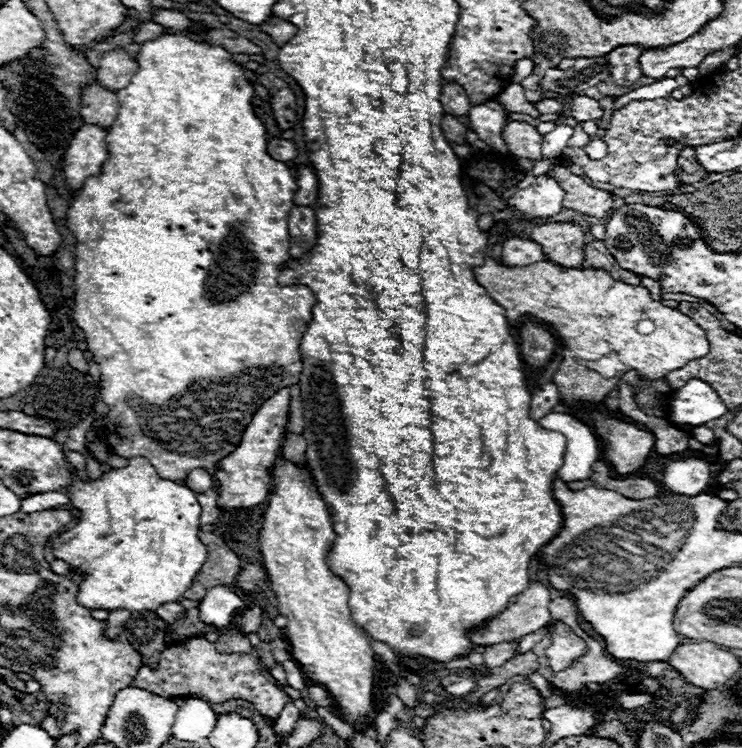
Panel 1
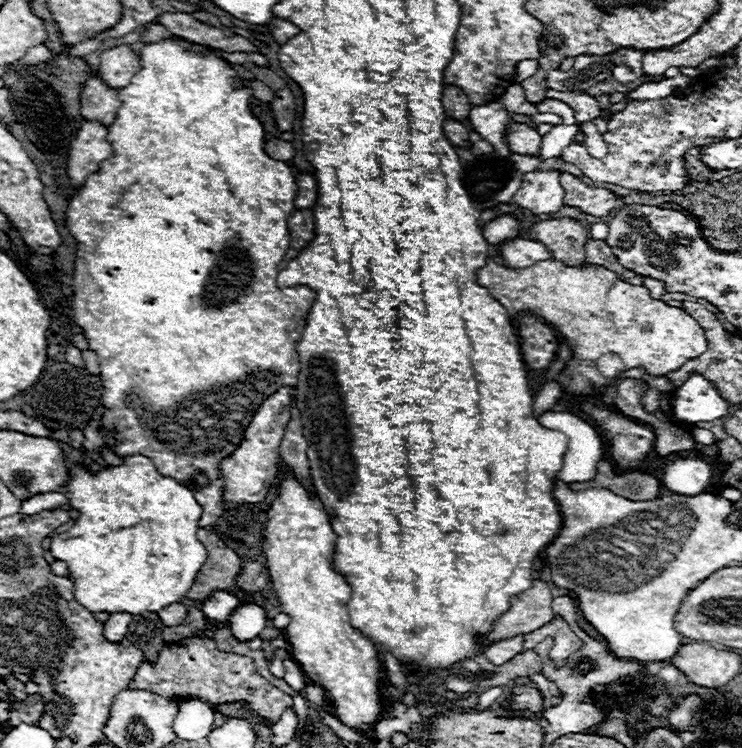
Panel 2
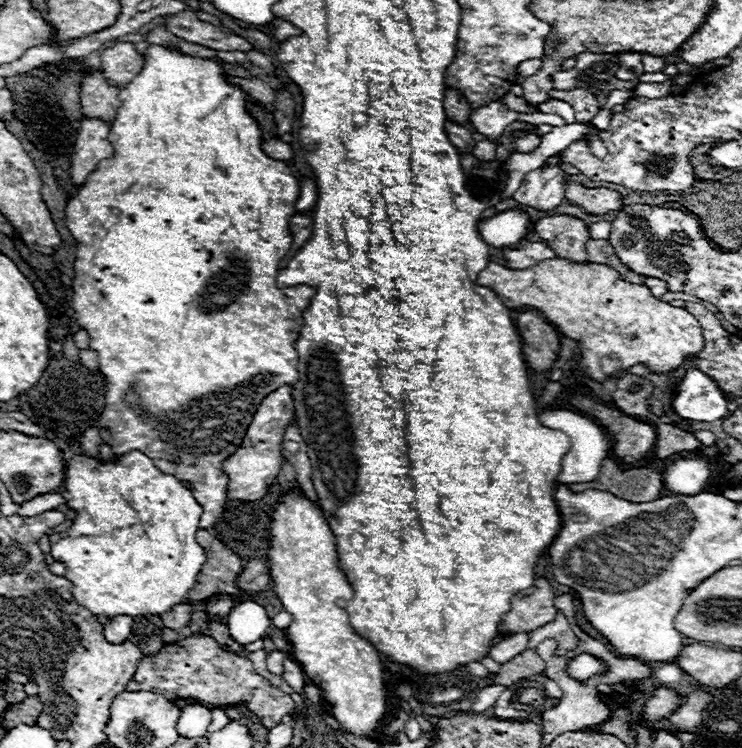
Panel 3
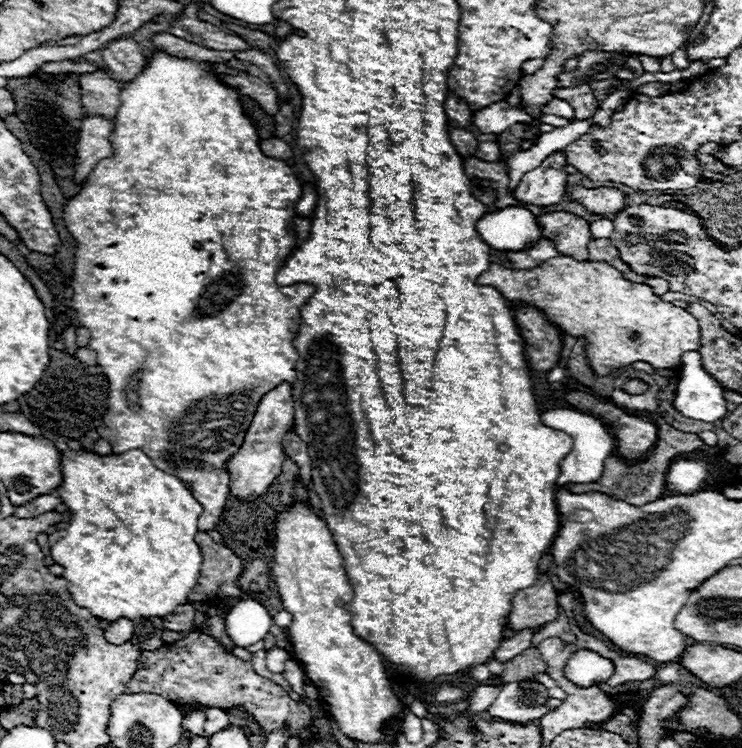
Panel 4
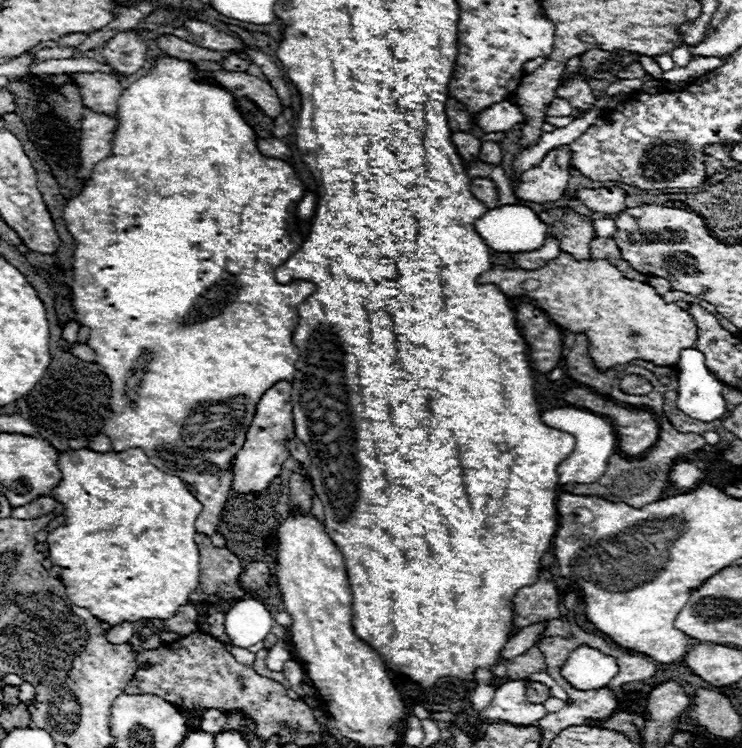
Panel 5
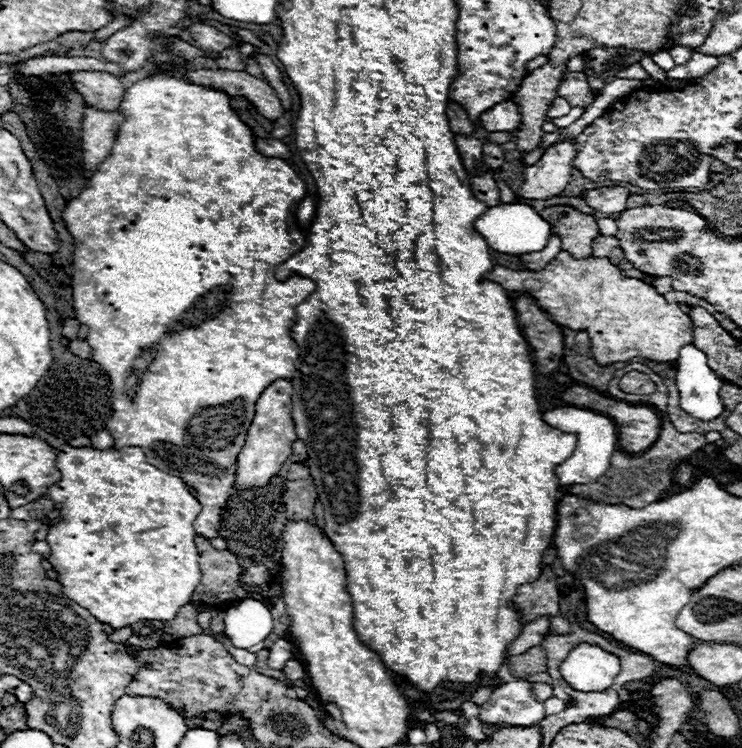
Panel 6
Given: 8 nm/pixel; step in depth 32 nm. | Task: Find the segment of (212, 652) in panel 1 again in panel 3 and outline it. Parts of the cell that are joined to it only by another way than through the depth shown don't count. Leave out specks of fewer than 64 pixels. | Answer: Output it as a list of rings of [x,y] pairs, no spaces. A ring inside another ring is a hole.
[[[192,634],[180,642],[166,644],[152,656],[142,656],[134,678],[128,682],[128,692],[156,692],[162,694],[166,700],[172,702],[200,702],[210,706],[232,706],[244,704],[250,712],[260,718],[264,728],[272,730],[280,724],[280,720],[288,714],[298,720],[294,700],[282,692],[280,688],[272,686],[266,678],[254,672],[252,662],[248,658],[240,658],[232,652],[220,648],[220,644],[204,634]]]

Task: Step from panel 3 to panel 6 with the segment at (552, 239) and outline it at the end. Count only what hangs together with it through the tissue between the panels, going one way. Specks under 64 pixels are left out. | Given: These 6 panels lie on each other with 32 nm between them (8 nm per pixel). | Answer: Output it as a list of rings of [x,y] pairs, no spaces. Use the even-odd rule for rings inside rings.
[[[550,206],[540,214],[552,224],[552,234],[562,236],[562,250],[574,258],[592,254],[592,242],[600,234],[594,216],[582,214],[572,206]]]

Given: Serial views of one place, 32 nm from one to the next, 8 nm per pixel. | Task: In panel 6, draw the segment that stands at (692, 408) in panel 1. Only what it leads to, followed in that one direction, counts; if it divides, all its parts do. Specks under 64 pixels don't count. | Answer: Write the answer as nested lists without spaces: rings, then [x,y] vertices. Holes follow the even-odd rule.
[[[686,344],[684,348],[680,348],[680,356],[674,364],[674,370],[676,370],[676,386],[680,390],[680,408],[700,420],[718,418],[724,410],[724,404],[718,396],[722,388],[722,378],[718,378],[718,374],[708,366],[706,354],[694,344]]]

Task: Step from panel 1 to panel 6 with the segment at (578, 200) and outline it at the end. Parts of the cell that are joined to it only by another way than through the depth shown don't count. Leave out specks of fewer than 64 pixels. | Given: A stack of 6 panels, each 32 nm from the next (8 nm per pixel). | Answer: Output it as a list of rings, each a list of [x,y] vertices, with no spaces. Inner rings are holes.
[[[610,186],[610,188],[596,188],[582,194],[582,198],[598,212],[616,214],[626,210],[626,202],[630,198],[630,190],[622,186]]]

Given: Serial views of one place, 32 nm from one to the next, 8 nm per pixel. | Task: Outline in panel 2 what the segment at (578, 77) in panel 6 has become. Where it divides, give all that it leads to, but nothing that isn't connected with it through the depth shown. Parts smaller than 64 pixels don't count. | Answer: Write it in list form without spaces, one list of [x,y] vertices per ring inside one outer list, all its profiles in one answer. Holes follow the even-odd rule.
[[[548,90],[546,96],[568,102],[572,106],[572,110],[574,110],[574,116],[576,116],[576,122],[578,124],[590,122],[596,116],[600,116],[600,104],[598,104],[598,100],[592,98],[590,94],[582,92],[582,90],[576,90],[576,92],[556,92],[556,90]]]

